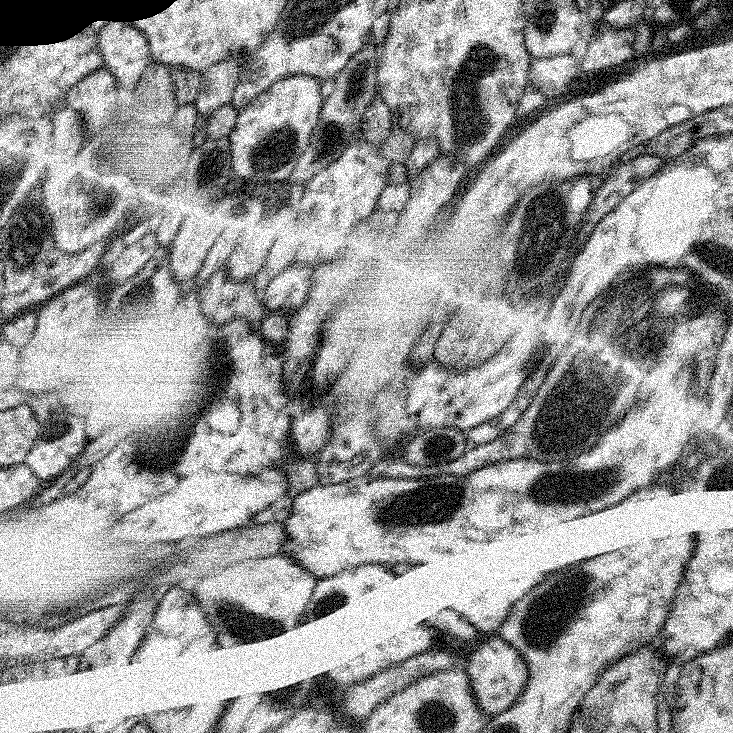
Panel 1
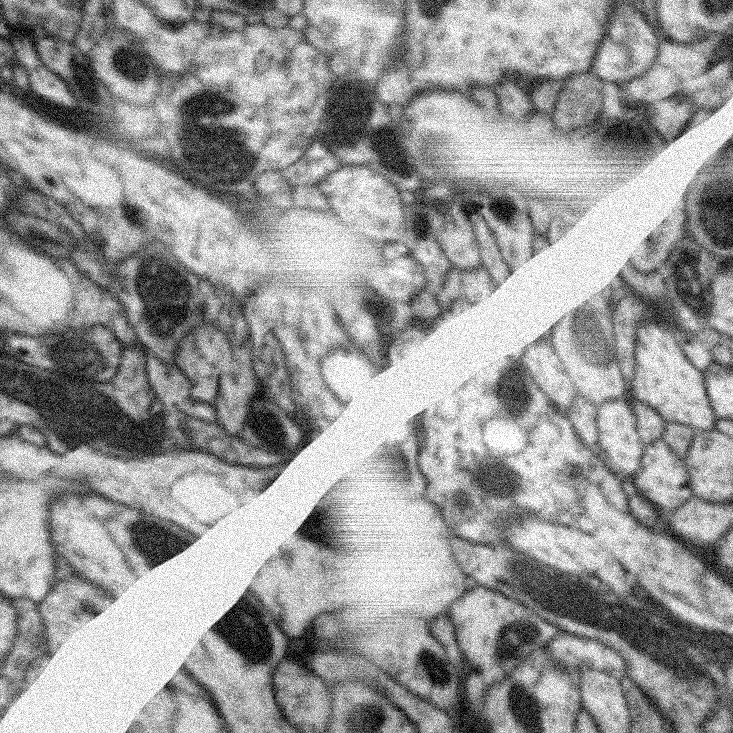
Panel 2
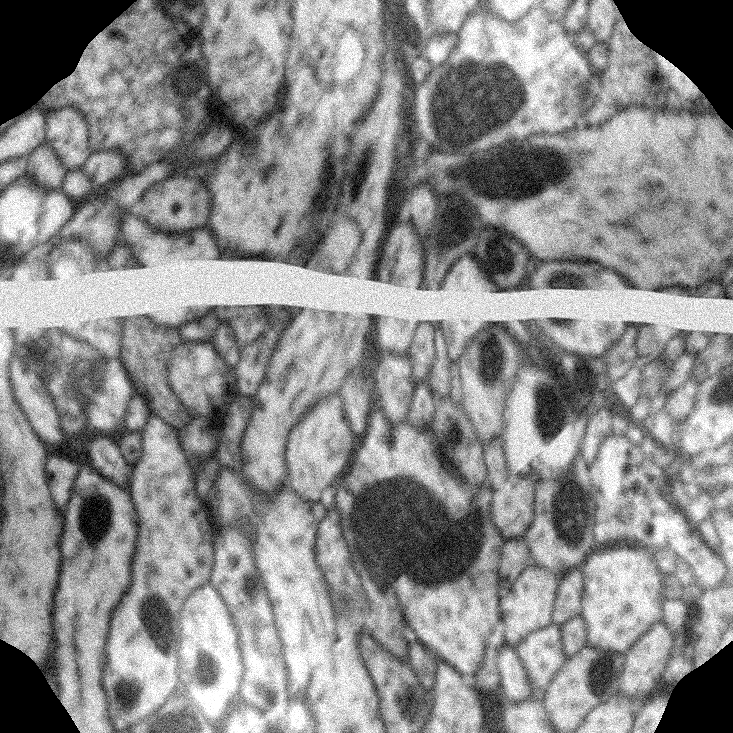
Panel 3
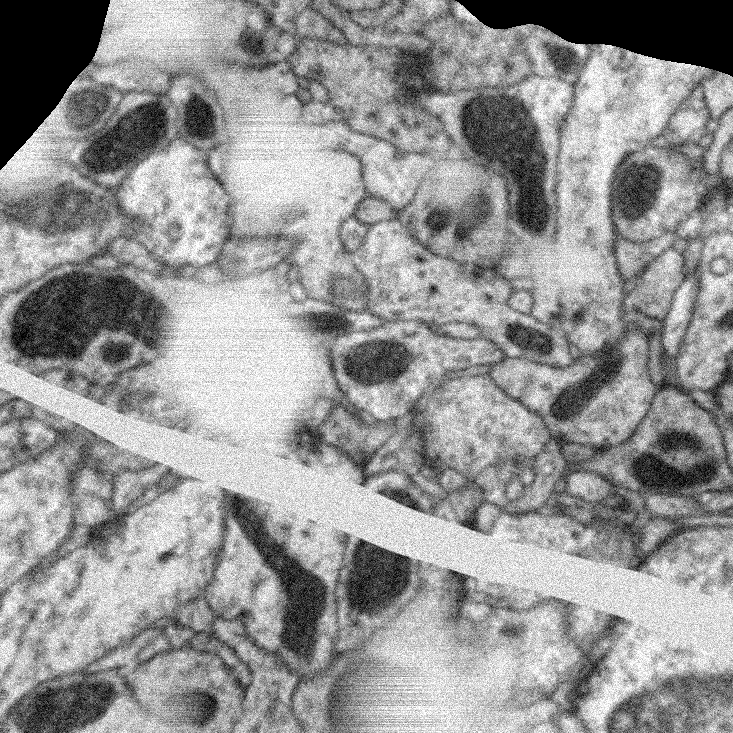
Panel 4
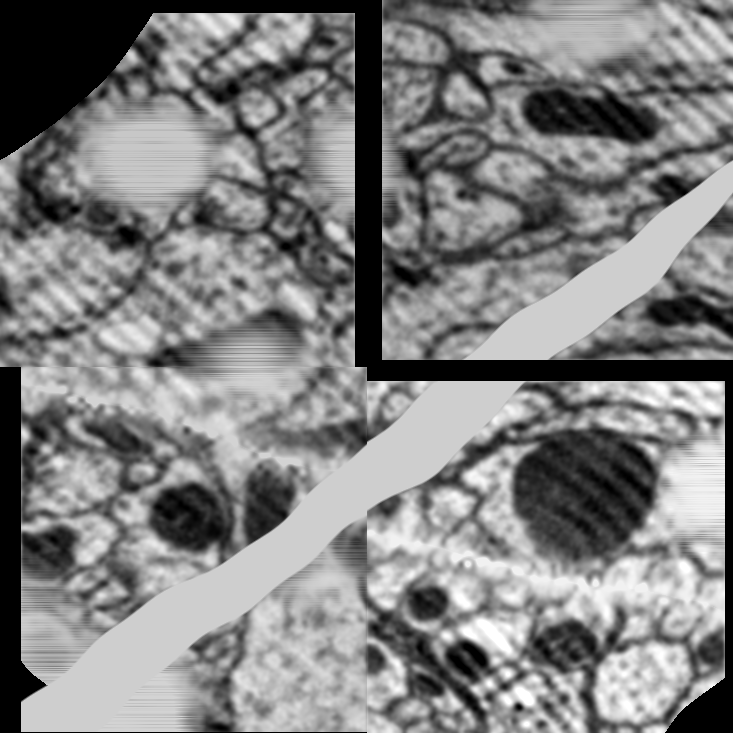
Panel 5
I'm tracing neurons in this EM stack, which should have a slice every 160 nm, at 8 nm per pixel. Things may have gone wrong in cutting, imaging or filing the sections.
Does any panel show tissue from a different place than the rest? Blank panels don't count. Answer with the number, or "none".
4

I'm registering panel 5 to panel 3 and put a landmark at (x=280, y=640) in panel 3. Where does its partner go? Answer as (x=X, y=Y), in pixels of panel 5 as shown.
(x=716, y=337)

